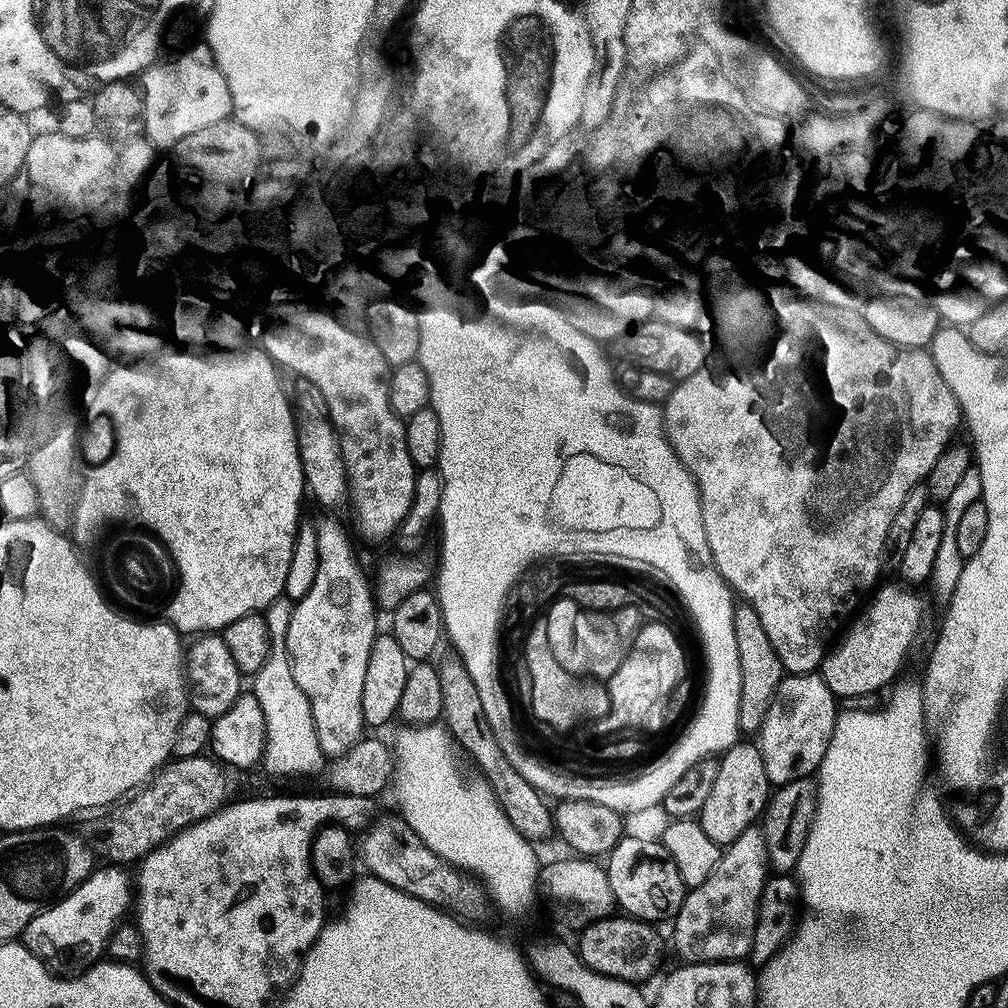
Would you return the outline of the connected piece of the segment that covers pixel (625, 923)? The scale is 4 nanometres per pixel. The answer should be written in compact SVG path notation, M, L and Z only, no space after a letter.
M613 914L579 929L580 960L590 970L610 978L641 982L660 964L660 936L646 920L637 920L627 914Z

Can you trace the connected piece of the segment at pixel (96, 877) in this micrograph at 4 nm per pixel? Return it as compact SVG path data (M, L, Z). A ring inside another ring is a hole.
M120 866L97 867L87 880L82 881L73 892L67 893L64 900L57 899L41 908L40 913L24 927L22 943L29 948L39 960L53 962L63 956L69 956L72 960L84 960L89 956L89 961L96 962L105 955L108 938L117 924L125 919L124 911L130 908L130 876Z

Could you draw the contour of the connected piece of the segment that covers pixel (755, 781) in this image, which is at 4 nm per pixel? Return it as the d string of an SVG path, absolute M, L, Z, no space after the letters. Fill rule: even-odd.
M755 743L731 744L719 757L719 762L718 779L714 781L714 787L710 789L710 794L698 813L698 819L702 830L706 830L706 834L710 834L716 844L727 846L761 819L770 799L770 785L762 754Z

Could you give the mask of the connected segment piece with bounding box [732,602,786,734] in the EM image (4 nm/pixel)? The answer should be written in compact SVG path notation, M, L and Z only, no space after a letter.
M740 602L732 609L734 618L734 642L738 645L738 670L740 671L740 697L738 698L738 722L741 733L759 733L762 722L766 718L766 710L774 698L774 690L778 690L786 673L774 646L770 646L770 637L762 626L762 618L758 618L758 610Z

